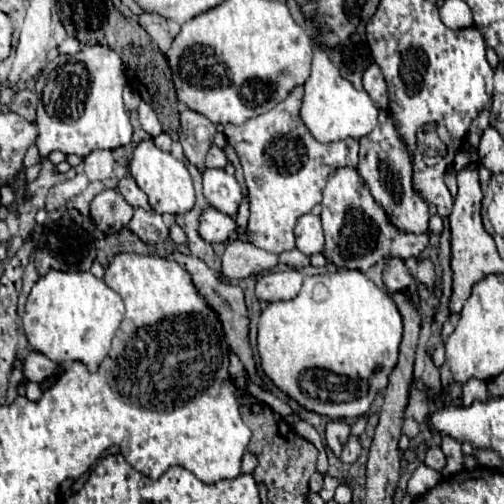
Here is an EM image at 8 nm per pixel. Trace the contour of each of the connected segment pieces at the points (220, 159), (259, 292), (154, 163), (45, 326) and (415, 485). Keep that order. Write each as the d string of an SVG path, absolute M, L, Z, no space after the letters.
M210 147L208 155L206 155L206 167L224 169L226 167L226 155L224 155L224 151L218 149L218 147Z
M298 269L290 271L270 271L262 275L256 283L256 297L260 301L282 301L282 299L294 299L300 293L304 275Z
M152 139L142 141L136 149L134 149L134 157L130 161L130 173L136 179L138 187L148 195L150 205L156 213L186 213L194 207L194 187L192 187L192 179L190 173L186 169L186 165L172 157L170 153L154 147Z
M52 269L34 283L22 321L34 351L56 363L82 361L90 373L96 373L110 351L110 341L122 317L122 297L102 279L96 279L92 273L64 273Z
M420 465L408 481L408 495L416 499L416 497L424 495L428 489L432 489L432 485L436 485L436 481L440 481L440 479L442 479L440 471L430 469L426 465Z

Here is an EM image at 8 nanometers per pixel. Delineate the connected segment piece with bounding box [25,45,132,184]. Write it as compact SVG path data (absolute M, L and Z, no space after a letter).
M102 45L84 47L76 55L58 55L42 71L42 103L38 105L38 139L40 154L37 164L25 169L25 181L34 181L42 168L42 160L50 151L76 153L86 157L96 149L116 149L132 141L132 125L122 101L122 91L128 85L126 69L116 51Z

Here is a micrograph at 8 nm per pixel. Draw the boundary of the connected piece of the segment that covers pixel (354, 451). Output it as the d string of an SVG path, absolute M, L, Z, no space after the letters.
M350 435L350 437L348 437L348 441L344 443L344 449L342 449L340 459L342 459L344 463L354 463L354 461L358 459L360 451L362 451L362 447L360 447L360 439Z

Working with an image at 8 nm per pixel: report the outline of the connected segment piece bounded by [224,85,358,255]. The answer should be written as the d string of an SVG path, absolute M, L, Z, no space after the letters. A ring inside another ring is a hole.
M298 85L288 95L288 99L276 105L272 111L248 119L238 127L224 127L226 141L234 147L234 151L238 151L238 159L244 169L244 183L250 199L250 219L246 227L250 243L276 255L296 247L296 221L322 201L322 189L332 169L358 165L356 139L348 137L342 141L320 143L312 137L312 133L300 119L302 97L304 85Z

